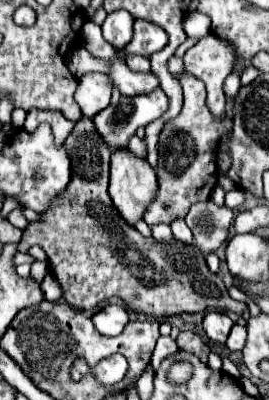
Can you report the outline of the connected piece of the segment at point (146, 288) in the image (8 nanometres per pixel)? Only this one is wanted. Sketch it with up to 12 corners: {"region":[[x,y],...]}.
{"region":[[91,119],[65,147],[71,183],[25,229],[73,309],[121,297],[153,317],[243,315],[201,251],[155,243],[107,193]]}

